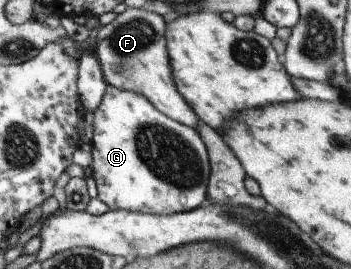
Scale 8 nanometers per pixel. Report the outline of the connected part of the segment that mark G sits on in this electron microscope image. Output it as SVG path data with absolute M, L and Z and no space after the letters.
M106 85L92 116L92 138L88 144L91 152L90 176L95 182L98 200L108 207L108 211L124 209L169 215L195 209L206 202L209 158L196 129L158 112L148 98L112 85Z

